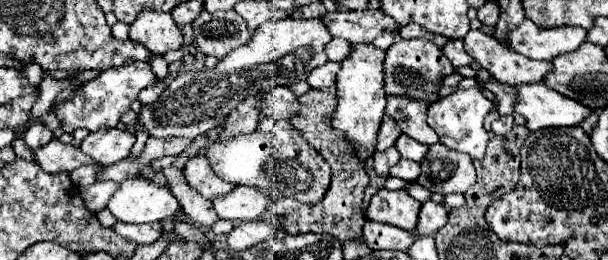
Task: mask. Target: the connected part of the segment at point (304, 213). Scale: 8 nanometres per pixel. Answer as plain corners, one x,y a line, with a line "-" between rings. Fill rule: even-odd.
312,89
306,95
298,97
298,101
300,101
298,113
288,121
292,127
296,127
302,133
302,137
308,141
310,147
314,147
320,155
324,155
324,159
332,167
332,181
326,195
320,199
320,203
306,205
306,203
298,203
296,199
282,197
272,205
272,211
268,211
266,219
276,217
290,235
312,231
312,233
330,233
340,241
356,239
356,235
362,235
362,227
364,227
362,195
364,189
368,187
368,173
364,169
364,163
360,163
360,159
352,155
352,147
348,147
340,131
332,131
330,117
336,109
336,97
332,93

